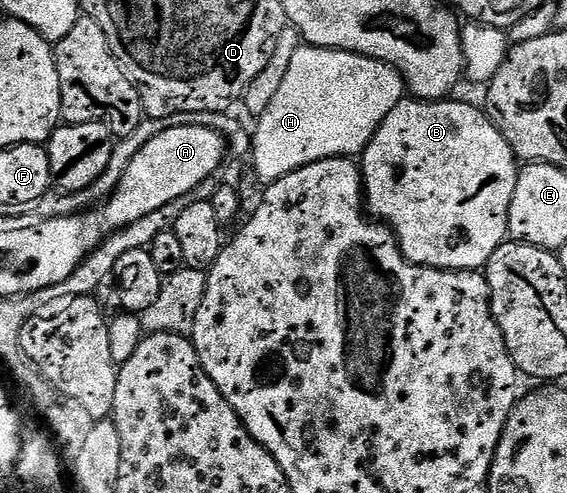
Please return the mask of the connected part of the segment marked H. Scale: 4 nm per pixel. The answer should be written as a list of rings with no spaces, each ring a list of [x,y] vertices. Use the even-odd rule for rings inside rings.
[[[301,45],[297,53],[293,53],[293,61],[289,61],[289,70],[273,101],[269,101],[269,109],[258,116],[256,123],[259,124],[253,127],[253,160],[260,184],[276,183],[281,177],[313,161],[358,156],[367,148],[385,117],[393,113],[404,97],[402,75],[385,61],[370,59],[352,51],[331,51],[327,47]]]

